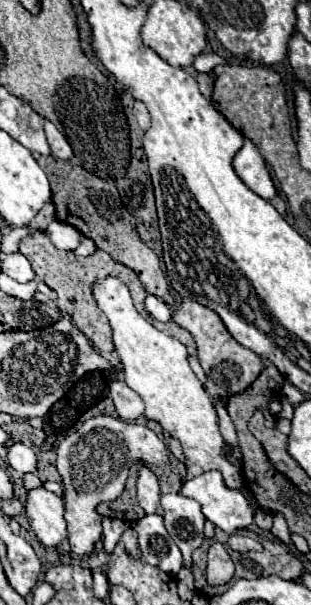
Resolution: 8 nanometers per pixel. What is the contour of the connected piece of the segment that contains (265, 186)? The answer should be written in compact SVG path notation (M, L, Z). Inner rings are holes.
M245 139L245 145L233 159L233 167L235 167L237 175L241 177L241 181L251 191L255 191L259 197L263 197L263 199L277 197L277 189L271 181L267 165L265 165L259 149L251 141Z

